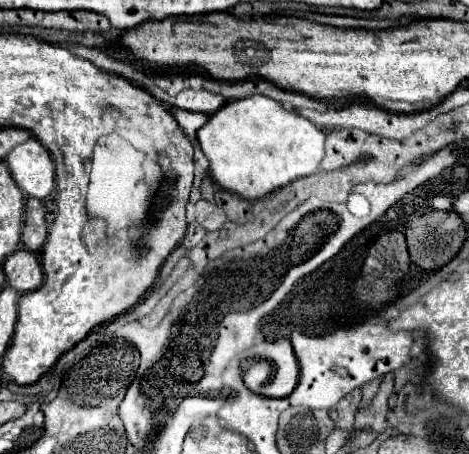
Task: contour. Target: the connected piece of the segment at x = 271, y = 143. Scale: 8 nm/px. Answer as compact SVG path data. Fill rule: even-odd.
M259 94L225 104L199 128L197 142L209 160L211 178L245 200L259 200L301 176L315 174L325 154L323 130Z

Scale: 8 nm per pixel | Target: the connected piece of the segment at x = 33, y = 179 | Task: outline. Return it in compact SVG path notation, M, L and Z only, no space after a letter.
M35 138L15 146L7 156L7 166L11 170L17 186L33 198L45 198L55 186L55 162L49 150Z

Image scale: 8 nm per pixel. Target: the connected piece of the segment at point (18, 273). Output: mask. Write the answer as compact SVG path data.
M29 250L13 252L3 264L7 282L17 292L31 292L43 284L43 270L35 254Z

